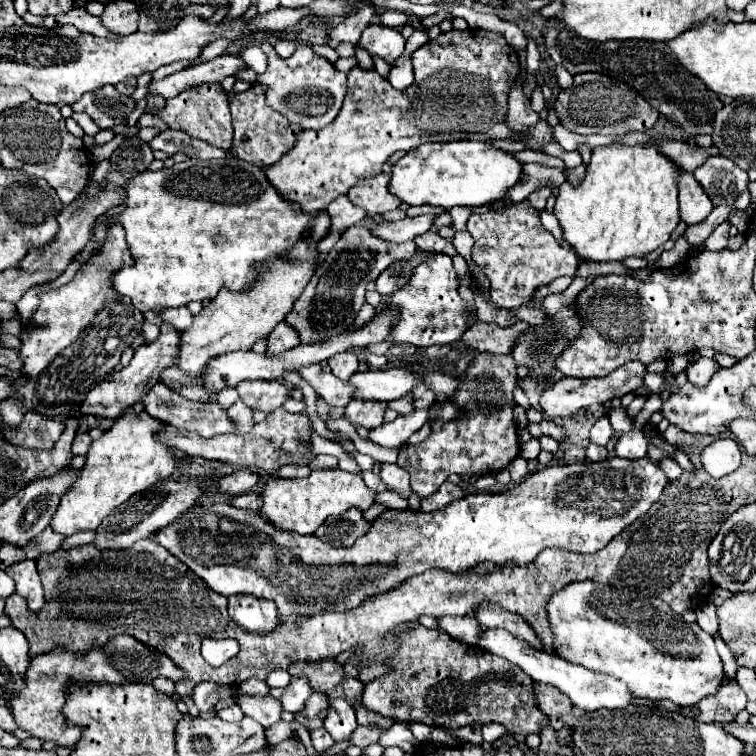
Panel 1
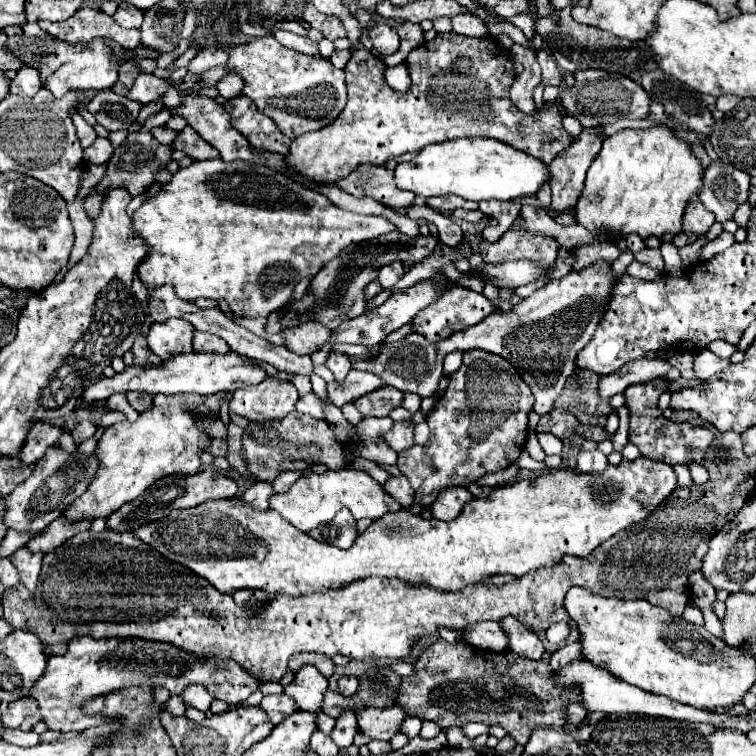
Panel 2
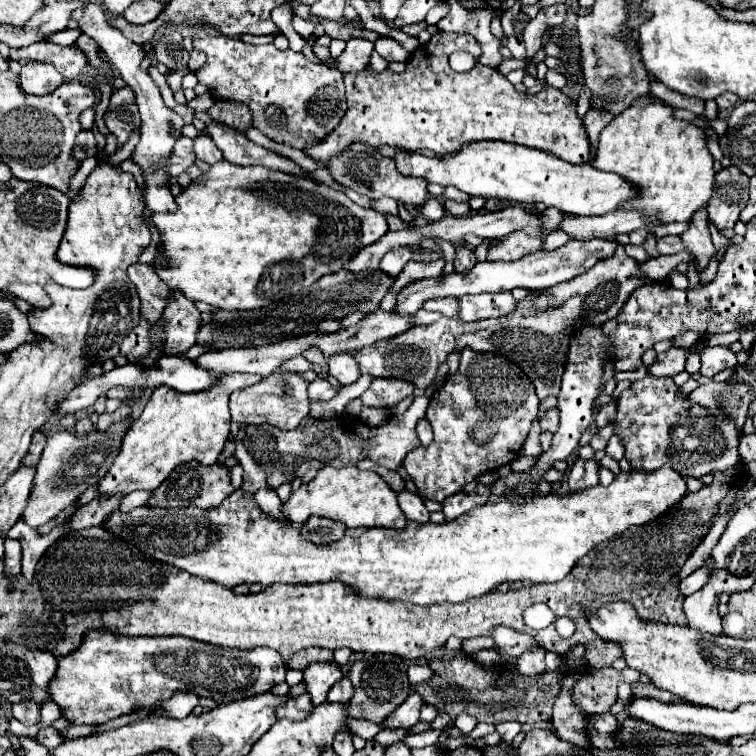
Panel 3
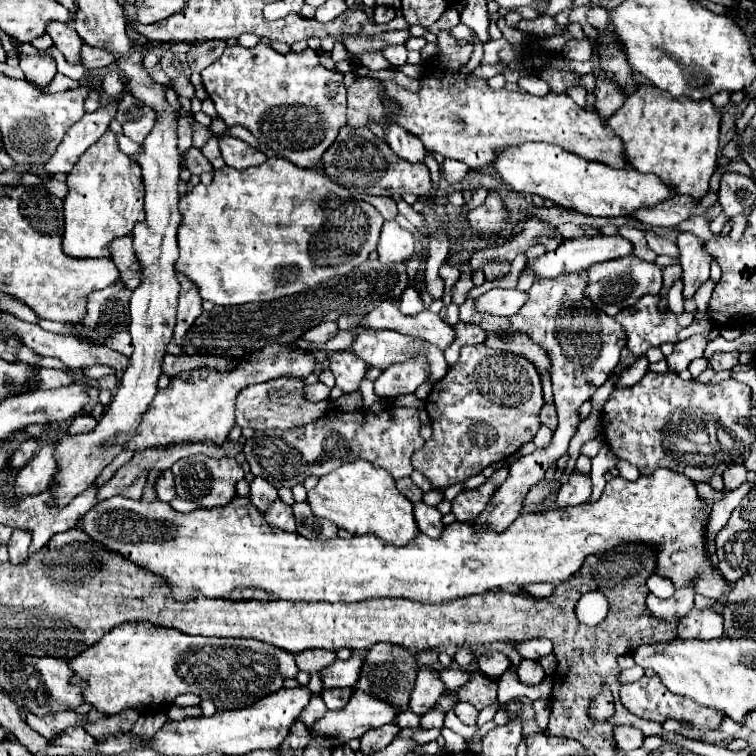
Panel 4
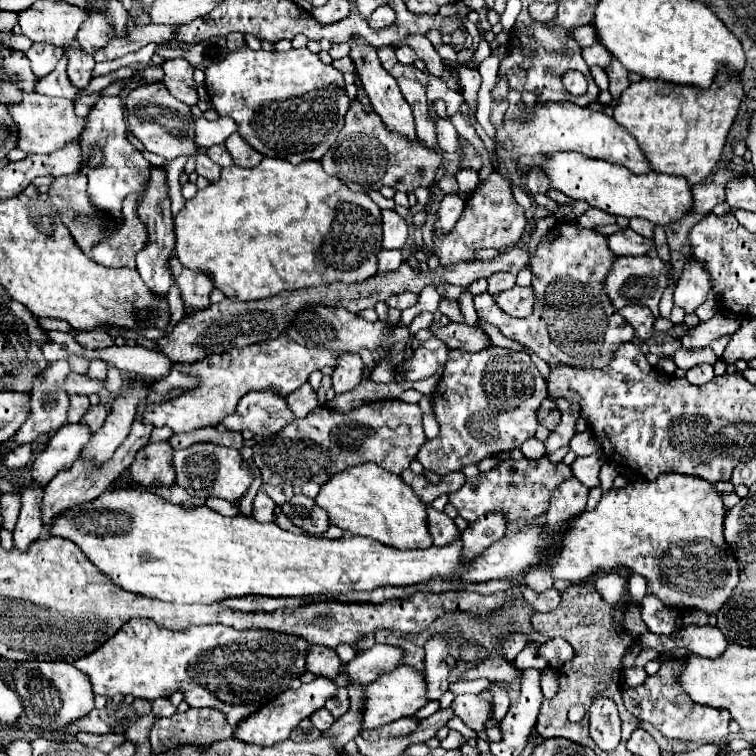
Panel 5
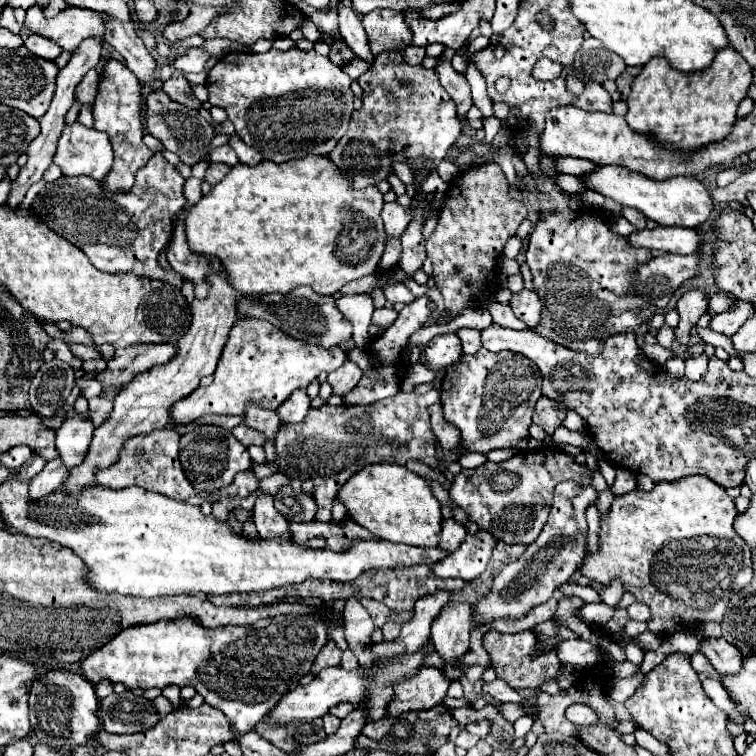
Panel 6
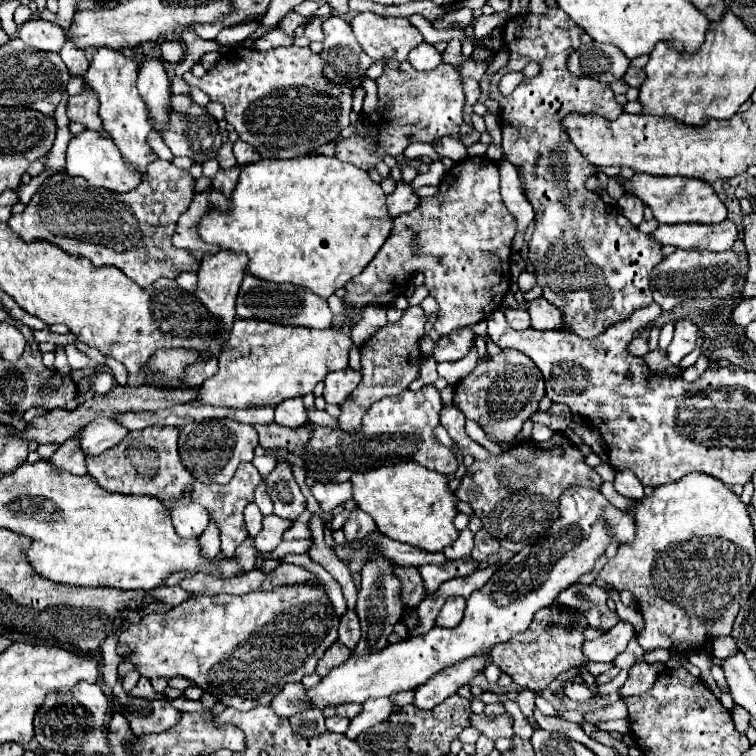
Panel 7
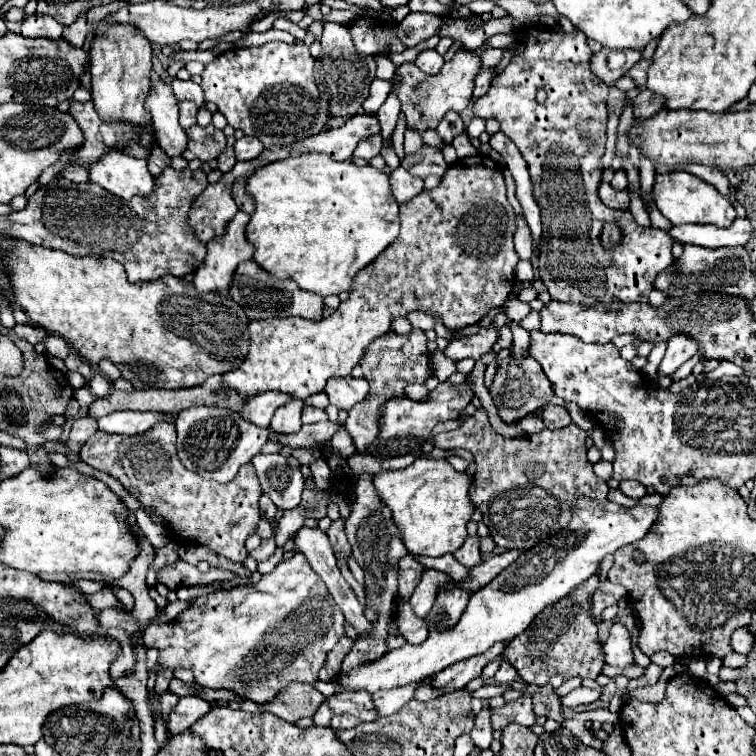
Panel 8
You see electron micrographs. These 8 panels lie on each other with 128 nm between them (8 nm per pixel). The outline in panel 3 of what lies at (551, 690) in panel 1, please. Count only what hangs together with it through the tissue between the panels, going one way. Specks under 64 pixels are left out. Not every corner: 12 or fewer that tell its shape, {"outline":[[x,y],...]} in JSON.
{"outline":[[590,714],[596,732],[612,734],[618,720],[606,714]]}

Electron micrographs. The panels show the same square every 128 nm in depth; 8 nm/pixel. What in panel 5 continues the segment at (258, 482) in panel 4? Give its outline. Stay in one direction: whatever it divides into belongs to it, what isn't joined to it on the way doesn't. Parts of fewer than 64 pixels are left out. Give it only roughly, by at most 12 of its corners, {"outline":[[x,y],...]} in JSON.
{"outline":[[258,492],[252,516],[258,522],[274,522],[274,500]]}

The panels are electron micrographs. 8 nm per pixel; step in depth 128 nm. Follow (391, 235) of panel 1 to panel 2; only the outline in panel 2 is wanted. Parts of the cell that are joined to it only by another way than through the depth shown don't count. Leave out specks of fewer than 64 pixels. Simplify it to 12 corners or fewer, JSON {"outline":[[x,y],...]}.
{"outline":[[268,166],[180,168],[132,222],[148,290],[266,318],[398,230]]}

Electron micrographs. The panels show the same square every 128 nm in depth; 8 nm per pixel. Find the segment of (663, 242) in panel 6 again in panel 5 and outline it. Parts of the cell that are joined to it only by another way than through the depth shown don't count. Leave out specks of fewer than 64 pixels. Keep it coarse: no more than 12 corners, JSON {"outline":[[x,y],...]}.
{"outline":[[626,228],[608,236],[614,256],[644,256],[654,248]]}

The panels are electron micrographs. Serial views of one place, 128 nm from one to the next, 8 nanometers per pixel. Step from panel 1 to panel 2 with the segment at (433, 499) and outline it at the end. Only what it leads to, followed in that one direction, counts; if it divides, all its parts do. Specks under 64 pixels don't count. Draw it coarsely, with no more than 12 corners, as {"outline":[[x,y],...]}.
{"outline":[[446,488],[430,506],[438,520],[454,520],[474,496],[466,488]]}

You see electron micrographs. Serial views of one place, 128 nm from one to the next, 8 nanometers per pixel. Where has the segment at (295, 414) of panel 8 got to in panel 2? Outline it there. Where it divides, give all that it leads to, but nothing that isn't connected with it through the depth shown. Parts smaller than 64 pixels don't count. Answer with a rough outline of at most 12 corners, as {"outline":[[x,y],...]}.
{"outline":[[354,368],[342,382],[328,384],[334,406],[360,396],[388,384],[372,372]]}

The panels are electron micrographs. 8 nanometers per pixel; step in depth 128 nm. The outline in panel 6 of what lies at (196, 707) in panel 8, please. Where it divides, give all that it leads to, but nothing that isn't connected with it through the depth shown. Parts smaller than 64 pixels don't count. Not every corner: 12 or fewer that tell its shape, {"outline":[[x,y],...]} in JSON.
{"outline":[[130,690],[100,702],[102,728],[136,734],[158,714],[150,700]]}

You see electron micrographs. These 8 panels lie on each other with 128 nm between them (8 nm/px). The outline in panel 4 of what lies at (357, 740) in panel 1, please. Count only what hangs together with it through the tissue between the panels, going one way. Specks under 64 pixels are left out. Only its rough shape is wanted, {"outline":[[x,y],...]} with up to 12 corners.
{"outline":[[430,666],[418,670],[408,708],[422,716],[442,696],[444,684]]}

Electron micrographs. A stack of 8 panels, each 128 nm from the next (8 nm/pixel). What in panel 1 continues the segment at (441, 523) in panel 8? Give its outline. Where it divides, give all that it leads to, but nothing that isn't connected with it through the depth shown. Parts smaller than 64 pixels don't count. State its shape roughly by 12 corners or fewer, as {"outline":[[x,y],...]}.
{"outline":[[312,470],[272,476],[260,514],[278,530],[314,534],[328,516],[376,498],[362,476]]}

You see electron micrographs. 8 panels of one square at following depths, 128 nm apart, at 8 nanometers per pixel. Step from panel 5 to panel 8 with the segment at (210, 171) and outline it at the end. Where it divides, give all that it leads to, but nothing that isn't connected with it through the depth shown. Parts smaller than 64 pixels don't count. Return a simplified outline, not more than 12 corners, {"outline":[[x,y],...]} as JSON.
{"outline":[[242,178],[232,184],[232,198],[238,210],[254,212],[254,200],[244,190]]}

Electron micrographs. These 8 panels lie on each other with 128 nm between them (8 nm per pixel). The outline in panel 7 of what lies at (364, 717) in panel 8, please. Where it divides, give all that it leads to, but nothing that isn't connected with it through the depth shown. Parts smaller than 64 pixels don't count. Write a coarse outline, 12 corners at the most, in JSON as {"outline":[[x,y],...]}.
{"outline":[[340,704],[326,708],[324,716],[354,718],[360,704]]}

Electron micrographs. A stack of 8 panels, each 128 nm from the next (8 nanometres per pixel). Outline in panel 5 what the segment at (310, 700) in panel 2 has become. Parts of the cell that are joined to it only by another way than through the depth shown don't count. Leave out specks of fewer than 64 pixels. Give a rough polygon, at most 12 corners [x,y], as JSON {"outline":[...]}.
{"outline":[[374,644],[342,666],[348,682],[370,684],[402,664],[402,650]]}

